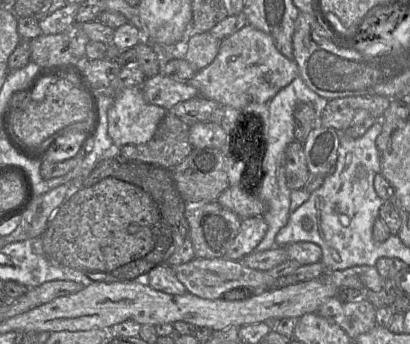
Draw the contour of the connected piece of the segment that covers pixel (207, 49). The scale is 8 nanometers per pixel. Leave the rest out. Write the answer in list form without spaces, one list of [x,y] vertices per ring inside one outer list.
[[[190,32],[184,45],[180,46],[179,56],[185,59],[196,71],[200,71],[216,58],[221,41],[209,32]]]

